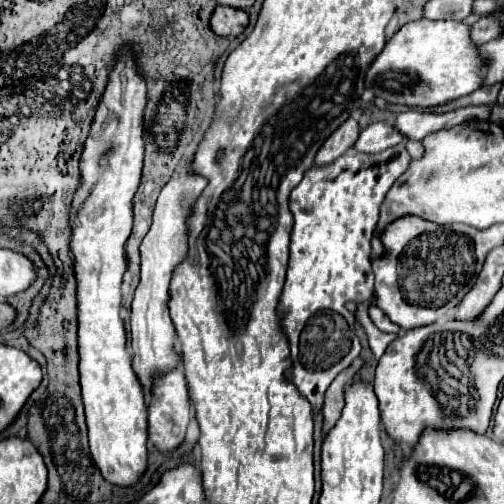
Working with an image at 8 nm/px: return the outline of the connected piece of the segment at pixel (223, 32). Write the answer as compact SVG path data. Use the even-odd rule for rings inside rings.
M216 6L212 18L210 18L210 28L218 36L238 36L244 32L248 26L248 14L240 8L230 8L230 6Z

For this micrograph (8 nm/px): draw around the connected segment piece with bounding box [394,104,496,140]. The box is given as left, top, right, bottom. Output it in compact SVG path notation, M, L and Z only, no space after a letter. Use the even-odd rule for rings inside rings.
M486 104L486 106L466 106L466 108L456 108L450 112L404 112L398 114L394 126L406 134L410 140L422 140L424 136L432 134L434 130L442 128L452 128L460 122L468 120L488 120L490 112L496 104Z

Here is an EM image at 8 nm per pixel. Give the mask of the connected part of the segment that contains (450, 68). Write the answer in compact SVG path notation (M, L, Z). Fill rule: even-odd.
M416 20L404 24L396 36L384 46L382 54L376 56L376 62L372 62L368 74L366 74L366 88L376 94L376 98L386 100L388 104L400 104L400 106L442 106L452 100L458 100L462 96L472 94L474 90L482 88L486 80L486 60L480 56L478 44L472 42L470 26L460 20Z

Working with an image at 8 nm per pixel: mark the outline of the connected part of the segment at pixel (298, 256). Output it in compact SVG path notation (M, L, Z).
M404 144L388 148L380 154L362 154L362 152L352 148L352 150L348 150L346 156L340 156L332 166L326 166L326 168L312 166L312 170L308 170L308 174L304 174L304 180L290 194L290 212L294 214L294 228L292 228L292 242L290 242L288 274L286 274L286 284L284 284L284 290L282 290L282 296L280 296L278 310L284 314L284 332L288 334L290 348L292 348L292 370L288 370L288 378L292 378L292 382L296 384L300 394L304 394L310 400L310 404L318 410L322 408L324 392L330 386L330 382L336 378L338 372L348 368L354 362L354 358L358 358L358 354L360 354L360 342L358 342L358 336L354 332L356 320L354 320L354 314L348 312L344 304L348 300L362 302L362 300L368 300L374 294L374 274L372 274L372 268L370 268L370 240L372 240L372 234L374 234L374 228L376 228L376 222L378 222L378 210L380 210L382 200L384 200L384 194L390 190L390 186L396 182L396 178L408 168L408 162L410 162L410 156L408 156Z

